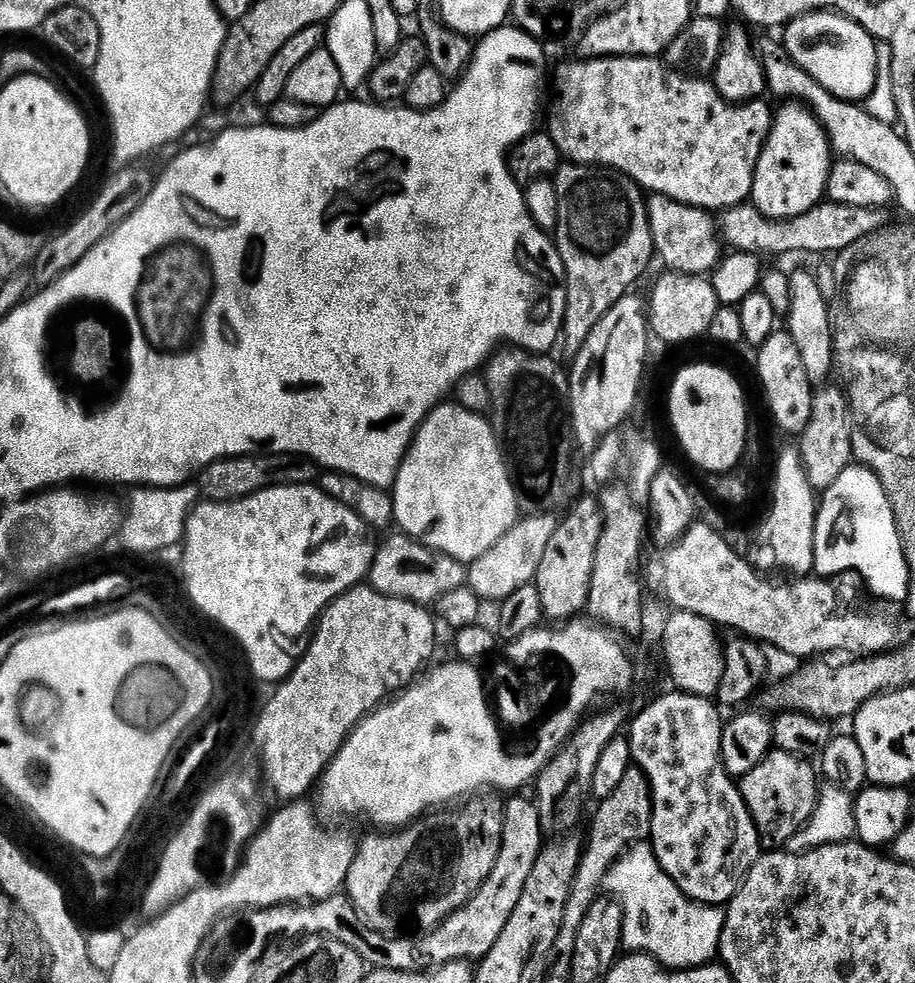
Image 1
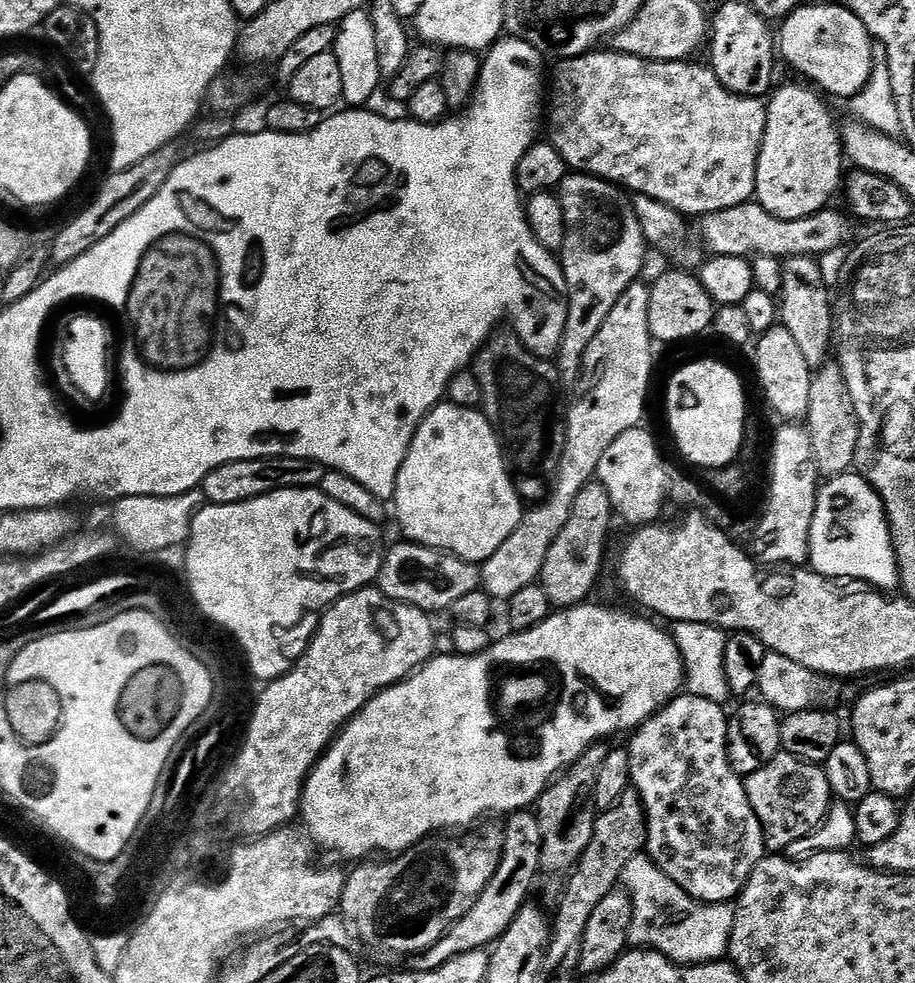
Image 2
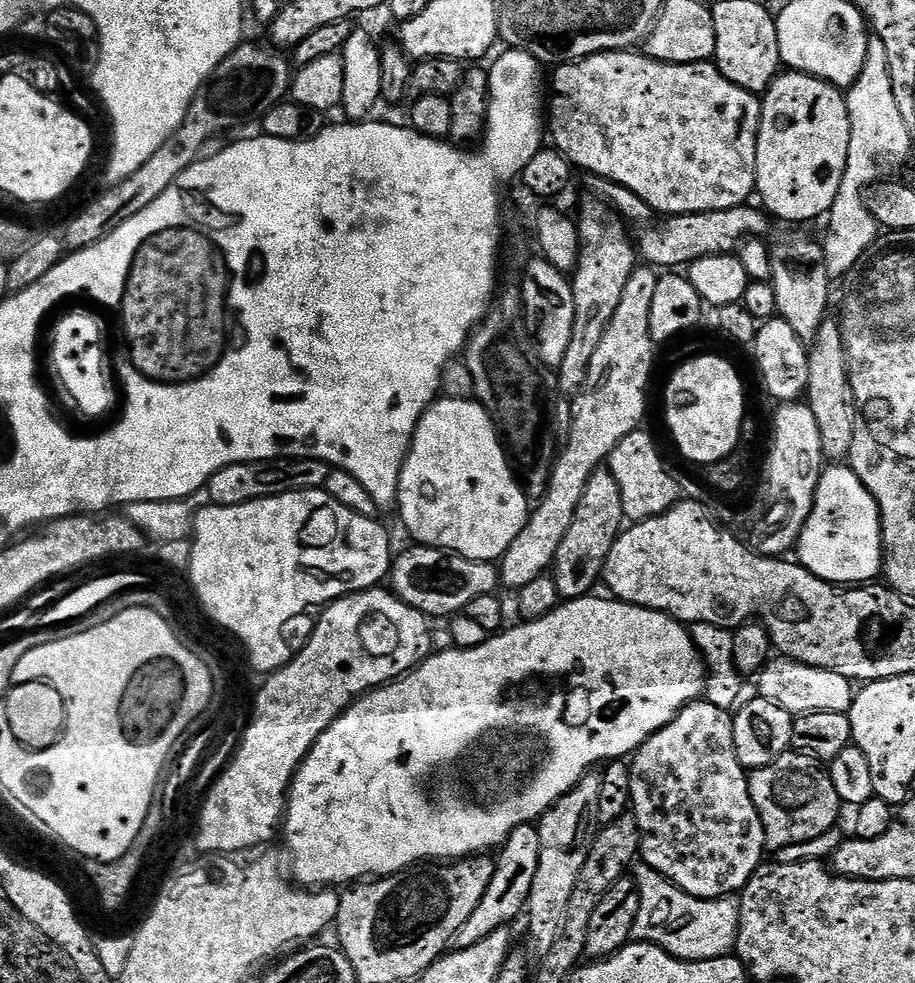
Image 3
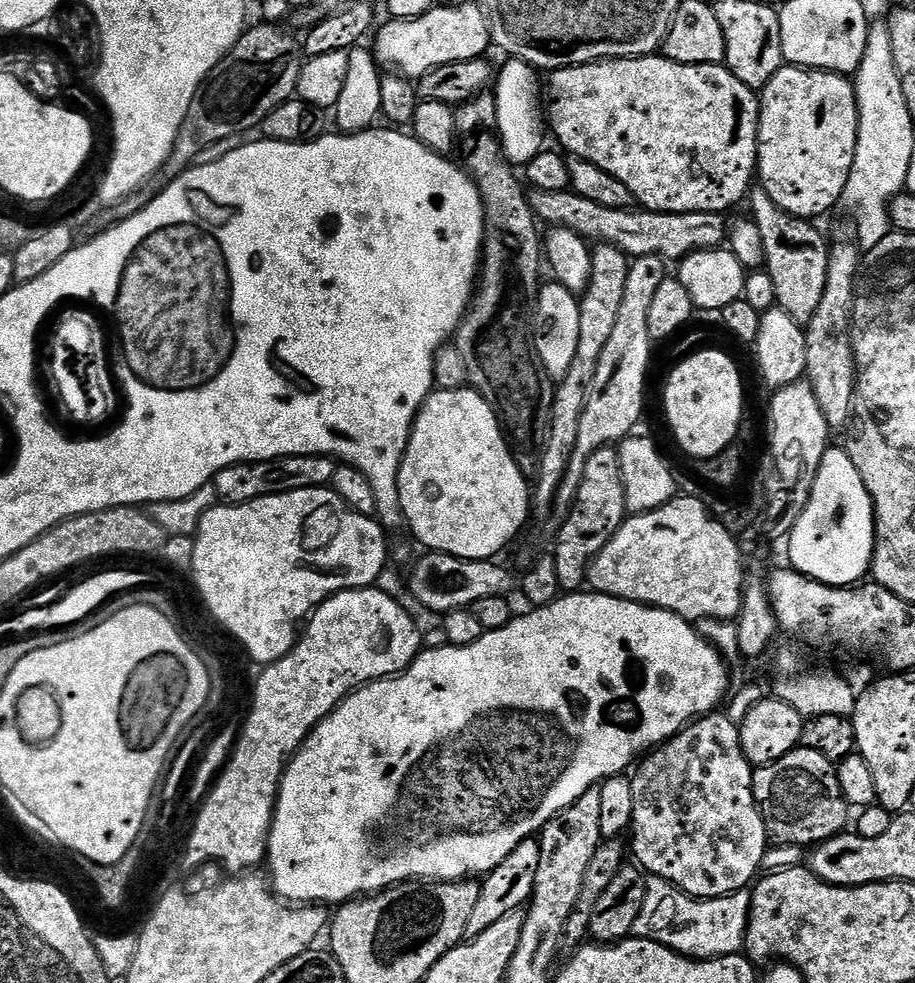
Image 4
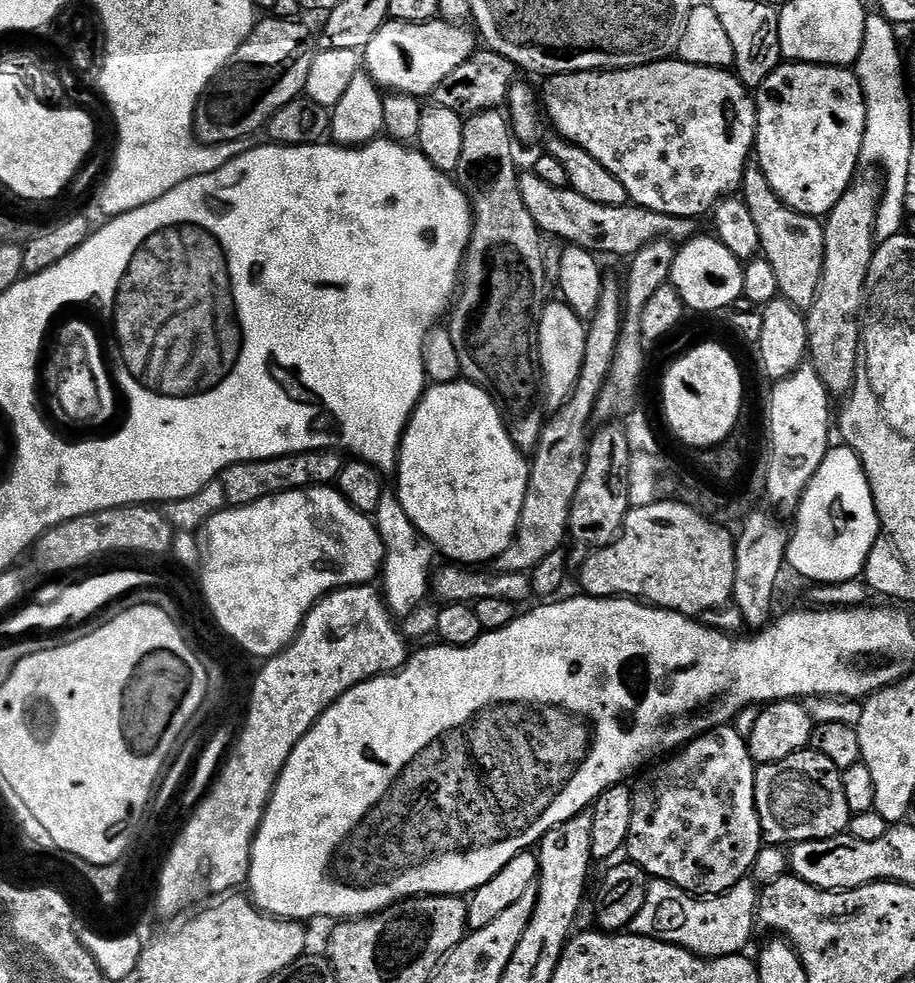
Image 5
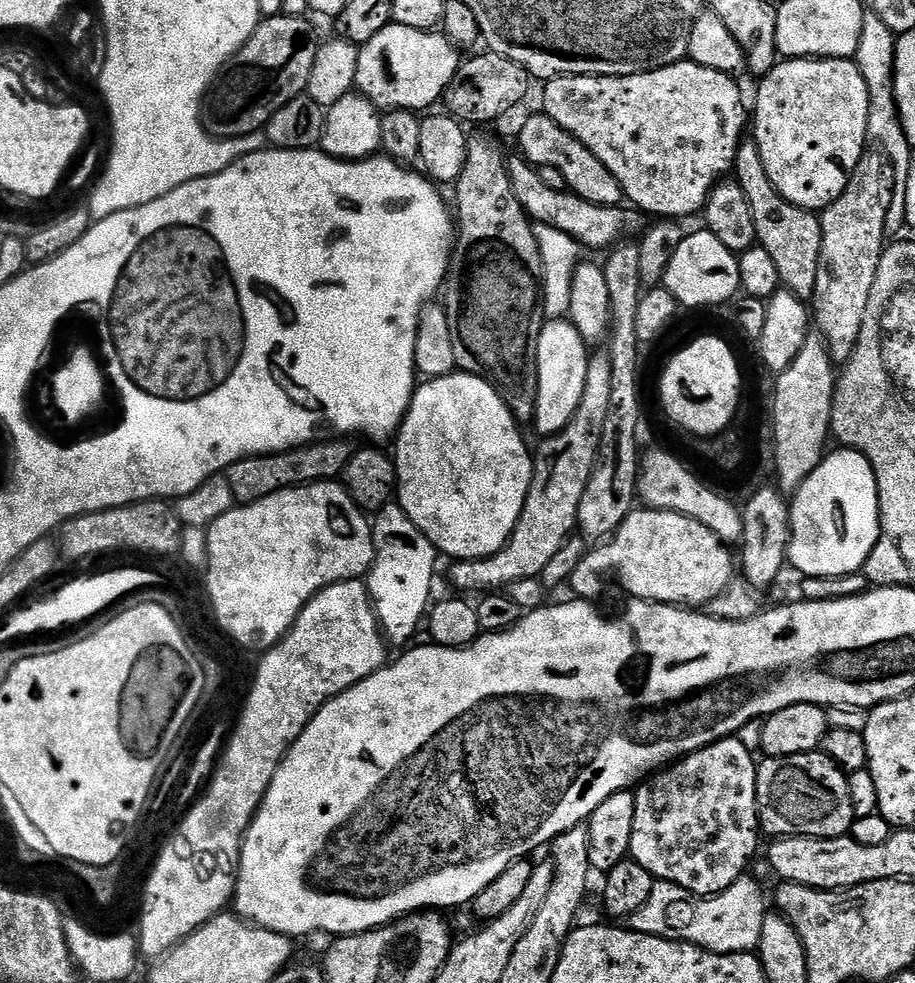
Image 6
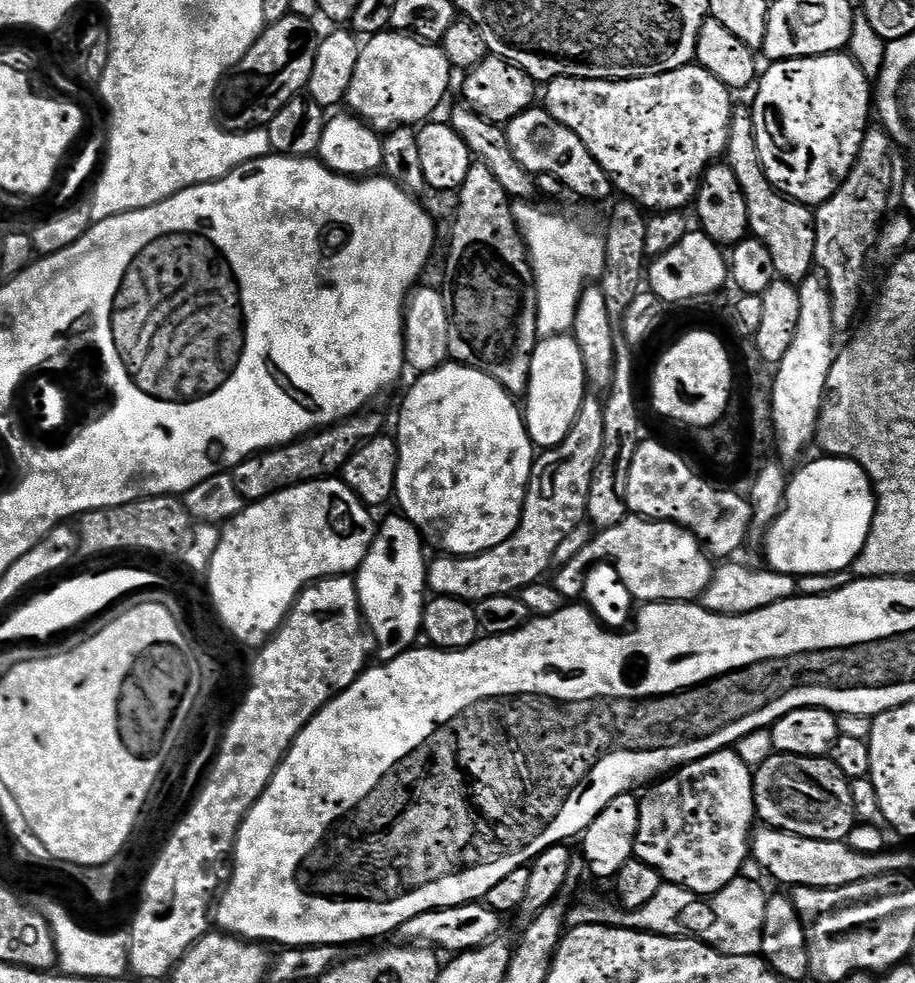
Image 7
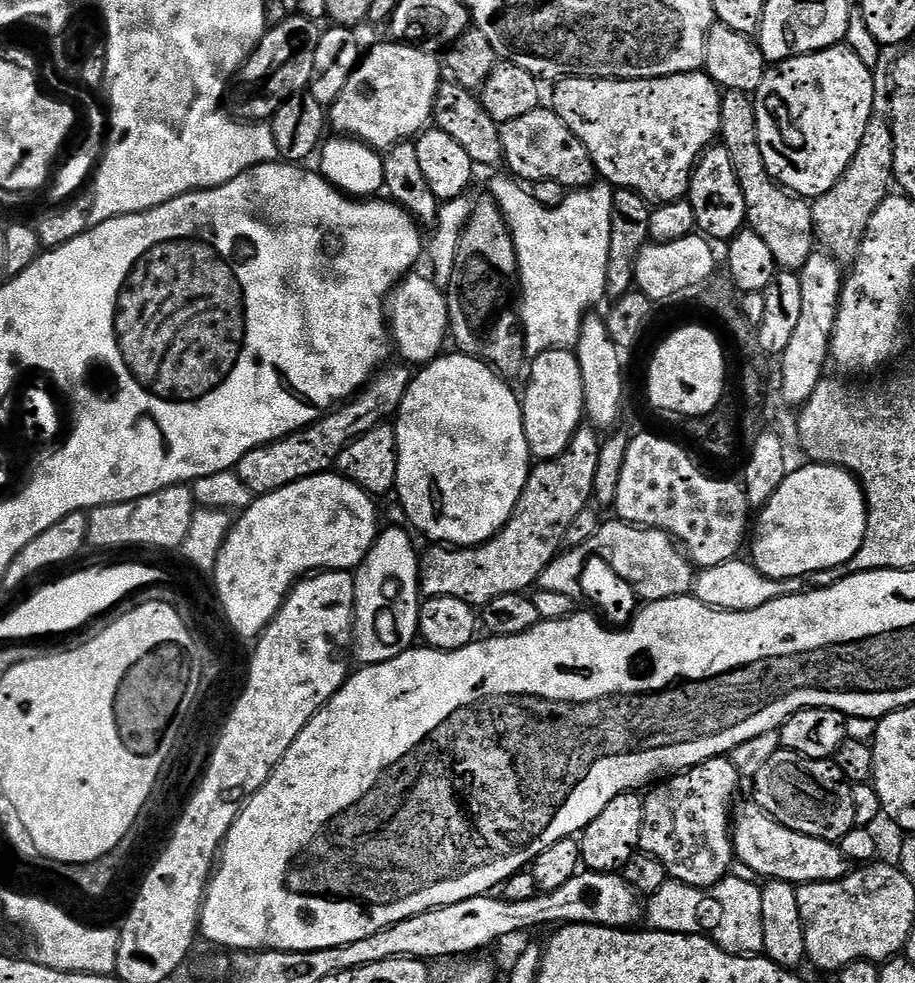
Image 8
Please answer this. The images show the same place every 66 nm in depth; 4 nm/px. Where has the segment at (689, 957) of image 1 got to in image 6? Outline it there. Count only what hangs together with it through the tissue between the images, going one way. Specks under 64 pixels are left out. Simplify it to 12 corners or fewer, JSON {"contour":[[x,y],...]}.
{"contour":[[761,881],[698,897],[657,882],[631,931],[721,954],[764,935]]}

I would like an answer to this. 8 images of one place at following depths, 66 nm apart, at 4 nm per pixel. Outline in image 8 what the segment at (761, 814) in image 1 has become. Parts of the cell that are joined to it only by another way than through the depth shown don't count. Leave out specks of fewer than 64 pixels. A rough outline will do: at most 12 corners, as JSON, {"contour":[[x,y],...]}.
{"contour":[[781,750],[756,807],[798,834],[857,827],[853,785],[831,759]]}

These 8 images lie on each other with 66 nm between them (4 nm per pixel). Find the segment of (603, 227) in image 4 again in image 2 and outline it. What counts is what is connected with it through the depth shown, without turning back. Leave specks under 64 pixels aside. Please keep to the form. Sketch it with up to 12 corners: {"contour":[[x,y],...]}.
{"contour":[[749,202],[699,217],[712,256],[822,257],[849,217],[783,220]]}

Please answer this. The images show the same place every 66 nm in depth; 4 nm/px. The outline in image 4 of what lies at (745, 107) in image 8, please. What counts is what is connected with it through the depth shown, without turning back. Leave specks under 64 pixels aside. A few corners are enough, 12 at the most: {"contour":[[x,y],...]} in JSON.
{"contour":[[762,186],[750,219],[762,230],[776,304],[807,326],[822,302],[829,241]]}

